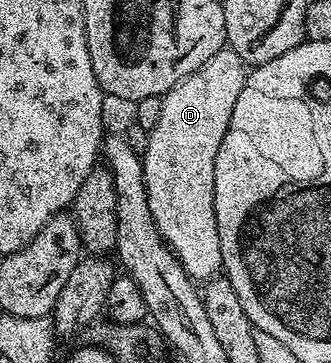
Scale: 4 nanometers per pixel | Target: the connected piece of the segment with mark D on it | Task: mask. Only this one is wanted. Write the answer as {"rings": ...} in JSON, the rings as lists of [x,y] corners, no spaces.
{"rings":[[[220,48],[210,62],[164,93],[162,118],[158,118],[158,126],[148,133],[148,149],[142,153],[146,198],[150,202],[150,214],[154,214],[154,226],[178,262],[182,262],[188,277],[197,282],[211,280],[221,271],[224,262],[214,214],[214,158],[218,158],[218,146],[222,146],[222,138],[230,126],[234,102],[238,102],[238,94],[242,94],[245,75],[246,66],[233,48]]]}

